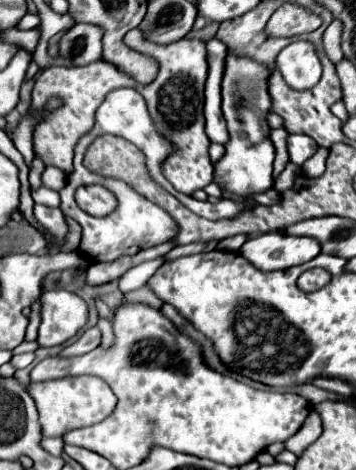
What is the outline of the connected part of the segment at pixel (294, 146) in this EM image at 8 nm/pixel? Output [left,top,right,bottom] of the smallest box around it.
[289,134,317,166]

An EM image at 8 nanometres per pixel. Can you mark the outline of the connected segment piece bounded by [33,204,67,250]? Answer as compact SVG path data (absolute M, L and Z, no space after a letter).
M35 204L33 212L35 212L37 220L49 230L49 234L55 236L55 242L57 242L55 250L59 250L61 244L63 244L63 238L67 234L67 224L65 224L63 212L59 208L49 208L49 206L43 206L43 204Z

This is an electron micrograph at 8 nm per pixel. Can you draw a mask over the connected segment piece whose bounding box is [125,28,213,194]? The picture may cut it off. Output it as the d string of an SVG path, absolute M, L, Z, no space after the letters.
M139 28L129 30L125 34L125 44L141 54L151 54L159 64L155 80L145 86L139 86L139 90L143 92L149 104L149 112L157 128L181 148L163 162L165 178L175 186L175 190L183 194L193 194L195 190L205 188L213 180L213 166L209 162L209 152L207 152L211 140L205 134L205 116L203 116L203 102L205 102L203 90L207 80L205 44L201 40L181 38L179 42L159 46L149 42Z

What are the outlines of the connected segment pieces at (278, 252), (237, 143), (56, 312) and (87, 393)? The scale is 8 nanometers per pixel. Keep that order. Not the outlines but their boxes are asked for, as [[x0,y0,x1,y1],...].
[[239,232,321,272],[215,54,275,198],[39,290,87,346],[29,376,117,436]]

